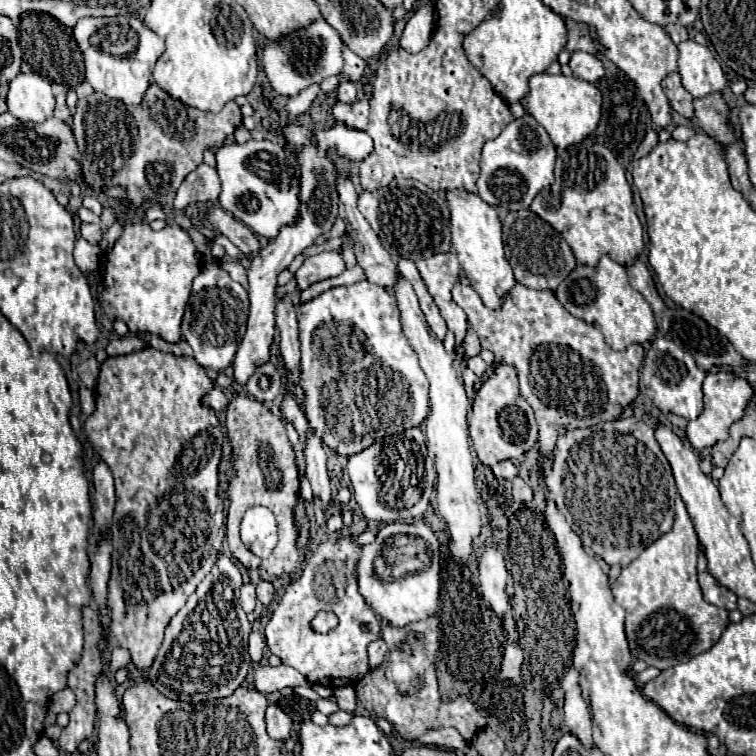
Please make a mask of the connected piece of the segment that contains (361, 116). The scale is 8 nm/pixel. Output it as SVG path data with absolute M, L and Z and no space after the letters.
M365 82L363 86L365 96L359 100L359 102L353 102L353 104L343 104L343 102L335 102L331 112L335 114L335 120L337 122L343 122L351 128L357 128L357 130L365 130L367 128L367 116L369 116L369 100L371 100L371 94L373 94L373 84L371 82Z

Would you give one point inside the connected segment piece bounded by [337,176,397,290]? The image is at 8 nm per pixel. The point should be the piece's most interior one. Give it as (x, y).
(371, 256)

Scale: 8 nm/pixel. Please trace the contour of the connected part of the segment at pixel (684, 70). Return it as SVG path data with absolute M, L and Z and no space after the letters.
M685 40L679 44L679 74L683 86L691 92L693 98L721 92L727 86L721 64L707 46L697 44L695 40Z

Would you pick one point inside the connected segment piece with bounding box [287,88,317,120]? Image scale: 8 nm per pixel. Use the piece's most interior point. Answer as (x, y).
(302, 103)

